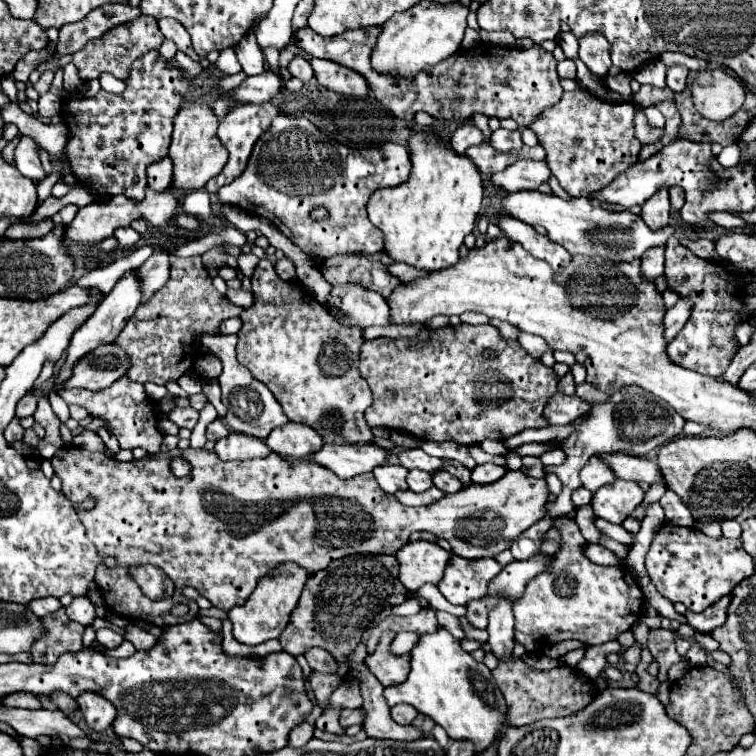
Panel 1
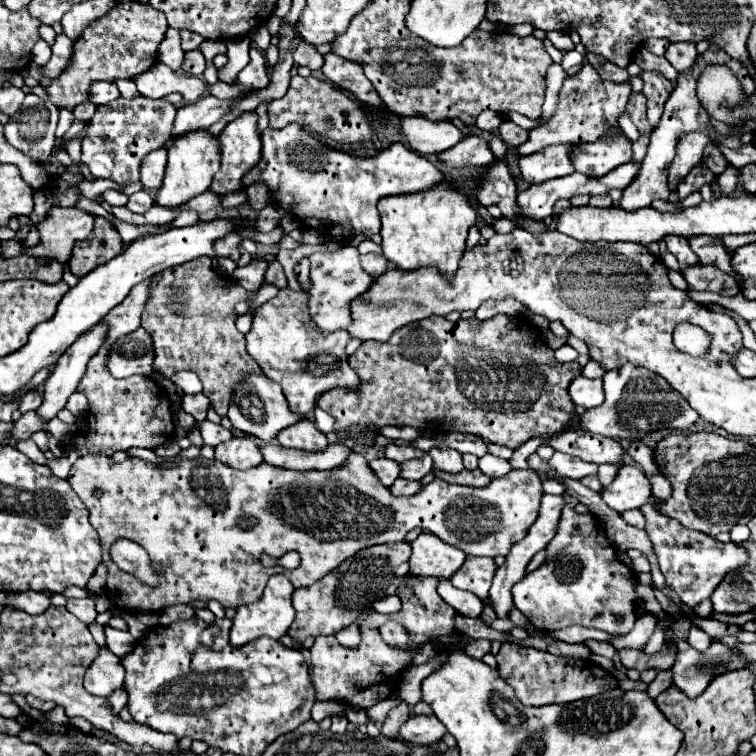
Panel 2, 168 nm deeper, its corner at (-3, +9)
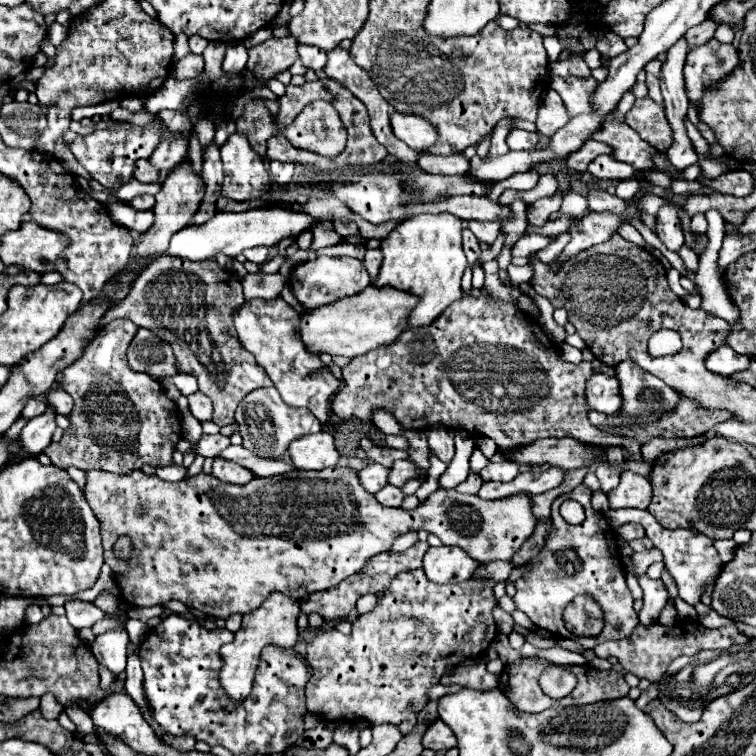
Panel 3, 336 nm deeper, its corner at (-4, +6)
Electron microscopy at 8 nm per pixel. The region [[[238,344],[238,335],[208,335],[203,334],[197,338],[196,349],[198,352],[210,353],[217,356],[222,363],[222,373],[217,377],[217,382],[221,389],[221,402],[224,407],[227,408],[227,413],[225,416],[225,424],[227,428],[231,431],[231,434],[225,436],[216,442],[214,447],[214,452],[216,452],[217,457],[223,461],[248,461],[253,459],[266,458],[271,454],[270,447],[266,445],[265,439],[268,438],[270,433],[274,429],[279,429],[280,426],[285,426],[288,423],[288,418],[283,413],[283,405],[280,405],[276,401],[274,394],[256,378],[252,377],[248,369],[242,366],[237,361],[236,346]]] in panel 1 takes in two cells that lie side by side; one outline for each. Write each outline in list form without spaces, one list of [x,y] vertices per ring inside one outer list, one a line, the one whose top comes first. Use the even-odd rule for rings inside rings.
[[[208,335],[197,338],[198,352],[210,353],[217,356],[222,363],[222,373],[217,377],[221,389],[221,402],[227,408],[225,424],[231,433],[240,433],[249,437],[260,438],[265,441],[274,429],[285,426],[288,418],[283,413],[283,405],[276,401],[274,394],[256,378],[252,377],[248,369],[237,361],[236,346],[238,335]]]
[[[231,433],[215,444],[214,452],[223,461],[248,461],[266,458],[271,454],[265,441],[240,433]]]

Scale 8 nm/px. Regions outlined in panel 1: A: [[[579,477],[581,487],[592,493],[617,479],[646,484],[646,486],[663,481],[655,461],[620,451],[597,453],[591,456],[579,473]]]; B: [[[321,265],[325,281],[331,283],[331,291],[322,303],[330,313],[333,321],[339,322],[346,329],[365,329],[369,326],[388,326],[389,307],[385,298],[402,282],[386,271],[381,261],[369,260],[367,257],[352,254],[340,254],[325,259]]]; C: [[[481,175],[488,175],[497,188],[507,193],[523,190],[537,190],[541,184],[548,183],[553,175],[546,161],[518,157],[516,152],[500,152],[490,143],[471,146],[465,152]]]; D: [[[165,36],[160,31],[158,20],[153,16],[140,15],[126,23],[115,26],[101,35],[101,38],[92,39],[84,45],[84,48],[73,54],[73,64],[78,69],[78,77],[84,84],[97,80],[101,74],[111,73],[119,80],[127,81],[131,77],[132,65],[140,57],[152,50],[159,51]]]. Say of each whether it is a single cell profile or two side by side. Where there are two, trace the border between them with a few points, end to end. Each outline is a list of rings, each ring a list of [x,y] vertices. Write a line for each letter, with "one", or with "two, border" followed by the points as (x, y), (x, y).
A: two, border (594, 455), (606, 466), (617, 478)
B: two, border (332, 284), (353, 282), (367, 289), (373, 289), (384, 299)
C: two, border (518, 157), (503, 169), (490, 176)
D: one

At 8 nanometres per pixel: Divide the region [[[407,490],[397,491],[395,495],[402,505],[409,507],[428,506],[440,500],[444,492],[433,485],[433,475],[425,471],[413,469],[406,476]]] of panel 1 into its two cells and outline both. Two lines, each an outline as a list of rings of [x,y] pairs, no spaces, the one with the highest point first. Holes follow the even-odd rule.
[[[413,469],[408,471],[406,476],[408,489],[412,492],[420,493],[429,490],[433,486],[433,475],[425,471]]]
[[[433,485],[431,489],[426,490],[424,492],[416,493],[412,492],[412,490],[401,490],[395,493],[397,499],[401,501],[402,505],[409,507],[417,507],[417,506],[428,506],[433,502],[437,502],[440,500],[442,496],[444,496],[444,492],[441,490],[437,490]]]

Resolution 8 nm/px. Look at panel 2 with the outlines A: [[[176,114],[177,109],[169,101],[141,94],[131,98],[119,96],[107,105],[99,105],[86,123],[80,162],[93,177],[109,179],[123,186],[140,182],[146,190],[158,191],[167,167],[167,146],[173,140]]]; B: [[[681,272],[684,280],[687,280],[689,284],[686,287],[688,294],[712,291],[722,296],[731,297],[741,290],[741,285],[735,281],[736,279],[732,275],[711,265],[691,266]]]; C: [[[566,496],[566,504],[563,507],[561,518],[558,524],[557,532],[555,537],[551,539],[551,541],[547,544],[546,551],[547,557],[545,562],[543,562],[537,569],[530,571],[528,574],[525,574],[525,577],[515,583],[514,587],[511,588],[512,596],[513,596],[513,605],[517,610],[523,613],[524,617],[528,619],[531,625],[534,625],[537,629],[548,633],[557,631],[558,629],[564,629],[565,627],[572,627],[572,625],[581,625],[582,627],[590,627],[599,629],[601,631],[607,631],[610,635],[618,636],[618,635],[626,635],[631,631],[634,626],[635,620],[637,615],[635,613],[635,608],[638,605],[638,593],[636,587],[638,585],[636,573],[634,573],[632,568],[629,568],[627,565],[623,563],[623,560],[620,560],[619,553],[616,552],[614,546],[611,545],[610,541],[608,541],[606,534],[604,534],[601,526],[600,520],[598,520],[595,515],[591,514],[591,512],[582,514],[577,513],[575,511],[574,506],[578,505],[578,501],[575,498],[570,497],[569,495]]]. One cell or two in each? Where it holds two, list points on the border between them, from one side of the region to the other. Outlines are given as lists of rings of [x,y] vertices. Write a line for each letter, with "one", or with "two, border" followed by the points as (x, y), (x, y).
A: two, border (166, 147), (163, 146), (152, 150), (140, 162), (140, 181)
B: one
C: one

